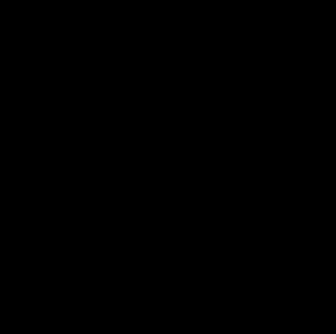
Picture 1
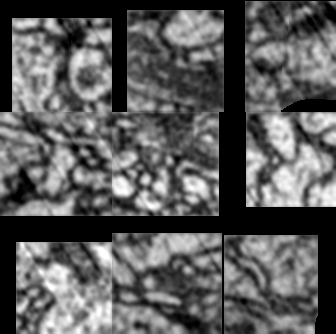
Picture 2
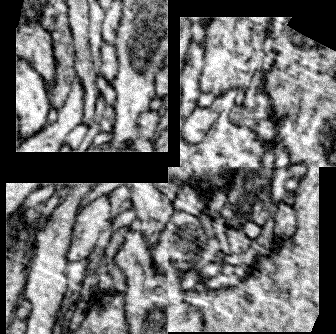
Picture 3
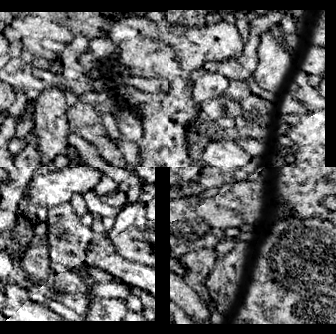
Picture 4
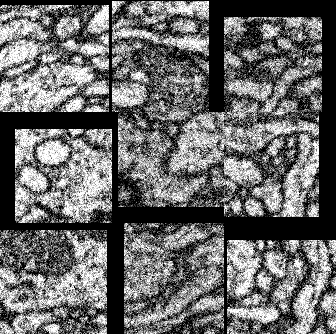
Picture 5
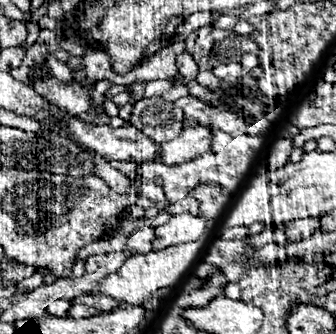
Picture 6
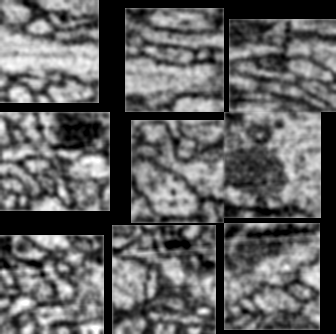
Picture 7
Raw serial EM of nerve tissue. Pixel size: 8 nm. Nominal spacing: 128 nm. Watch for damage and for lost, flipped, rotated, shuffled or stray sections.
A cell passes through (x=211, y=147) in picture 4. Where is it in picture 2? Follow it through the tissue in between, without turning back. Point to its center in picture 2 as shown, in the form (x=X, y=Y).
(x=189, y=28)

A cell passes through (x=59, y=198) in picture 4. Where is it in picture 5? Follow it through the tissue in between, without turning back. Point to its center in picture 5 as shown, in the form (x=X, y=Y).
(x=247, y=174)

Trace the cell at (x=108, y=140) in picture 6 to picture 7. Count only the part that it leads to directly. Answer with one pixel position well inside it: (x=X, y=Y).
(x=170, y=196)

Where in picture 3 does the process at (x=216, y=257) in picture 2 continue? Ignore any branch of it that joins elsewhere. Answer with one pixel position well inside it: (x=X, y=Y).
(x=112, y=15)

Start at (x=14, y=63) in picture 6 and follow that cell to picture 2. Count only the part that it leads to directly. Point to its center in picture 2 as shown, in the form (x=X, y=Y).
(x=316, y=116)

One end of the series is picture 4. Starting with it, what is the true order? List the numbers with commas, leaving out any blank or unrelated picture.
4, 5, 7, 6, 3, 2

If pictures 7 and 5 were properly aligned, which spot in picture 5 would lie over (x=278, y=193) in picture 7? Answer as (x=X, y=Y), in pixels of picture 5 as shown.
(x=42, y=213)

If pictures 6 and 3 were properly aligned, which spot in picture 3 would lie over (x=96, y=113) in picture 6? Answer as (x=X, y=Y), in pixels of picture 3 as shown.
(x=191, y=293)

